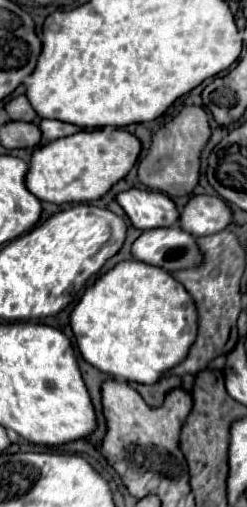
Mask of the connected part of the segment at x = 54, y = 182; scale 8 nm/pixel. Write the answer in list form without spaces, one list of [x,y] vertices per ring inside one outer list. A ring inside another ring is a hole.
[[[123,128],[85,130],[73,134],[73,138],[61,138],[61,142],[35,148],[29,162],[31,170],[27,174],[27,184],[29,190],[45,202],[93,202],[109,194],[119,180],[127,178],[127,174],[137,166],[141,152],[141,140]]]

